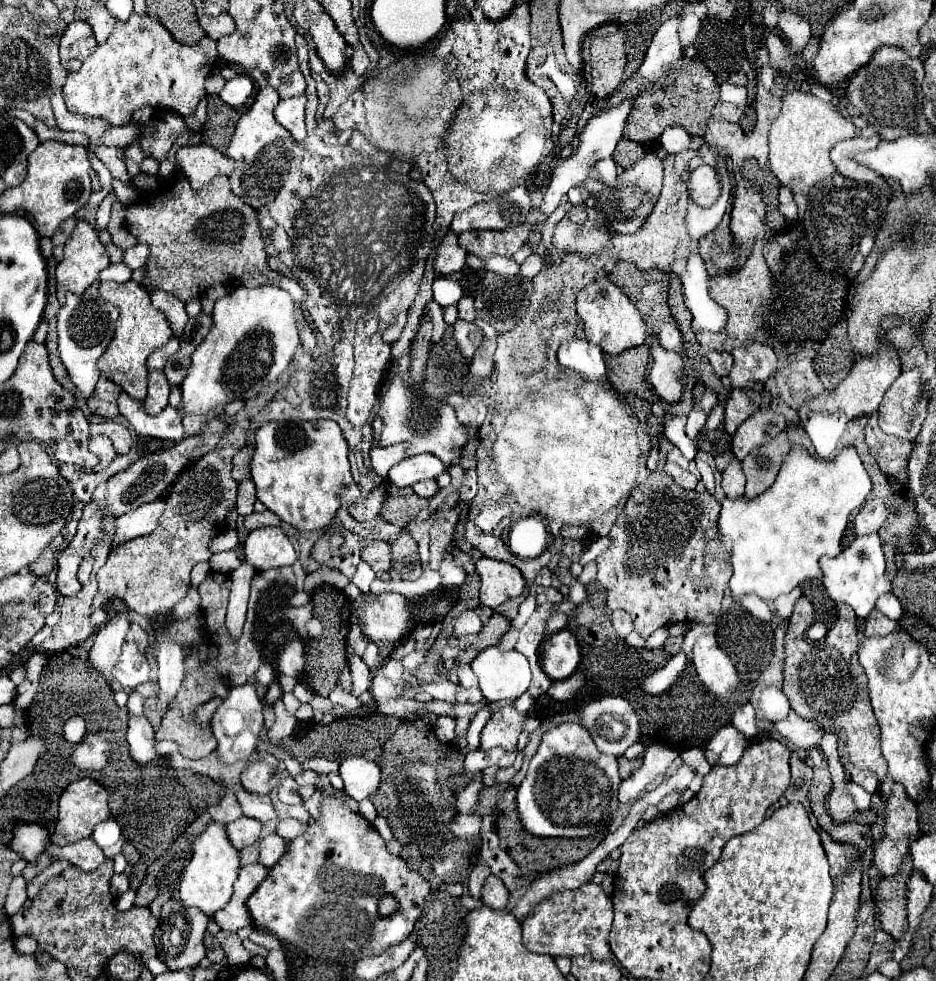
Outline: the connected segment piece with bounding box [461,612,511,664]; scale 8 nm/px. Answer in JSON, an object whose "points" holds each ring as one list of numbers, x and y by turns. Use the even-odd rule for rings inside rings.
{"points":[[495,612,495,614,489,618,489,622,483,626,483,630,479,632,477,644,471,646,471,648,467,648,465,654,461,654,461,662,463,662,463,664,469,664,481,650,499,644,501,636,509,630,509,626,511,626,509,620,507,620,503,614,497,614,497,612]]}

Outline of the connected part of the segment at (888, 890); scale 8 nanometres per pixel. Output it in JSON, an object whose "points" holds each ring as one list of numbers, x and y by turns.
{"points":[[907,860,901,864,901,870,893,878,883,878,877,888,877,906,881,928,893,938,901,938,907,930,907,878,913,870,913,862]]}

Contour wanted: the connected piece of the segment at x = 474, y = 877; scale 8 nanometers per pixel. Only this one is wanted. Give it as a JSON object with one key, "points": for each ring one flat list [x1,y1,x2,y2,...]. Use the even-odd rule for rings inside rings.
{"points":[[477,864,471,874,469,874,469,892,475,900,481,902,481,886,485,882,485,878,491,874,491,870,485,864]]}

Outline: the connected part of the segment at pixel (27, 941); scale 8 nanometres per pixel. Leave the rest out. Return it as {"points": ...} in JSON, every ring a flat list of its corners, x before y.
{"points":[[15,938,15,948,21,954,35,954,37,942,33,942,33,938]]}

